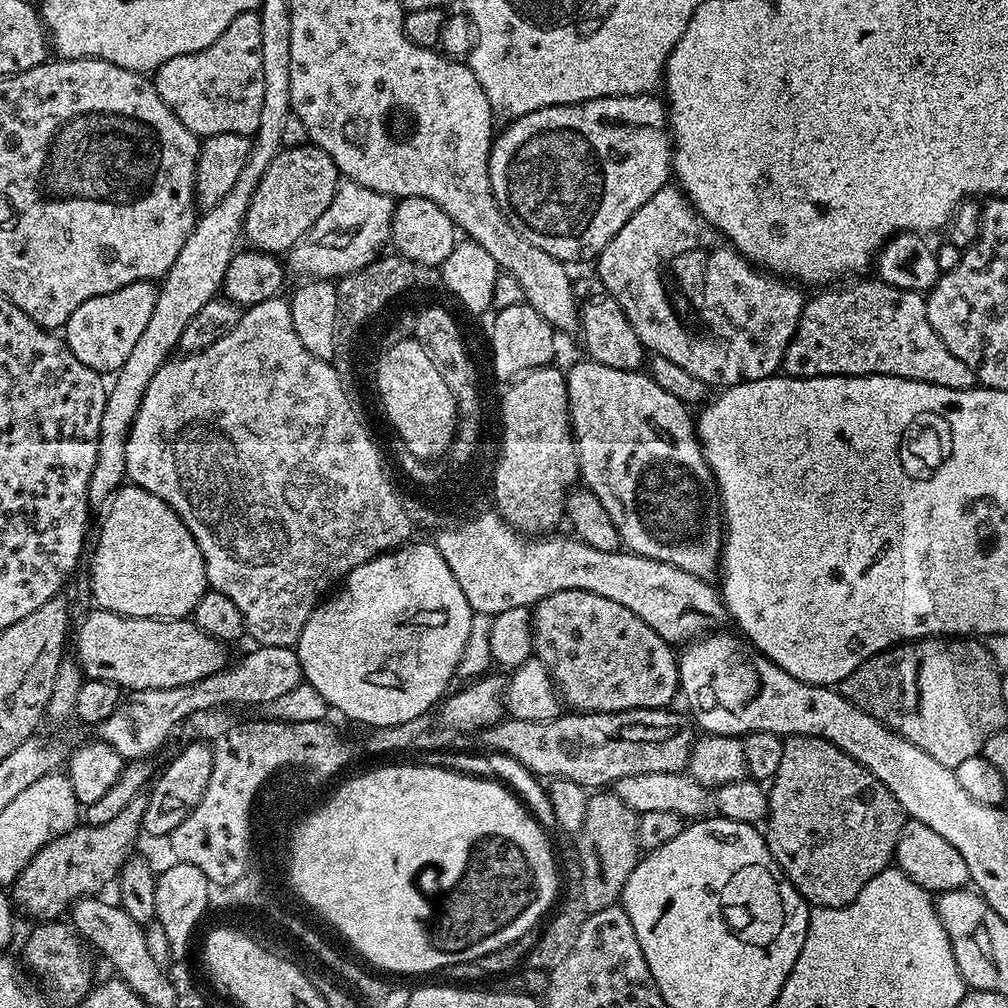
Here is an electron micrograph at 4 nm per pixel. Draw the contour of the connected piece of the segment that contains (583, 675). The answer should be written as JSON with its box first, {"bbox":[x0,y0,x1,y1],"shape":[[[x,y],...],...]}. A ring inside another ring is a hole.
{"bbox":[531,590,680,712],"shape":[[[558,590],[531,609],[535,659],[548,667],[557,693],[569,709],[578,712],[625,712],[635,708],[667,708],[680,692],[680,666],[673,645],[650,630],[638,614],[586,590]]]}

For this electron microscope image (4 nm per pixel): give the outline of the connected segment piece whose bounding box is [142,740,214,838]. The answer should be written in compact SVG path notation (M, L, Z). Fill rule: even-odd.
M192 740L168 765L164 773L155 777L147 793L146 814L142 814L143 831L152 836L168 838L171 832L182 822L202 800L209 785L214 765L213 745L207 740ZM160 776L160 777L159 777ZM156 784L156 785L155 785Z

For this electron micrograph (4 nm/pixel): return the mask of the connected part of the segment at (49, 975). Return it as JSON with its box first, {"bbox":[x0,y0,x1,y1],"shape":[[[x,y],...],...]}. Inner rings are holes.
{"bbox":[23,919,94,1006],"shape":[[[63,919],[45,920],[33,923],[31,926],[33,928],[29,930],[28,937],[24,940],[23,967],[29,973],[33,972],[31,975],[42,985],[47,999],[53,1005],[79,1006],[94,987],[91,956],[93,953],[90,951],[89,945],[85,943],[71,923],[65,922]]]}

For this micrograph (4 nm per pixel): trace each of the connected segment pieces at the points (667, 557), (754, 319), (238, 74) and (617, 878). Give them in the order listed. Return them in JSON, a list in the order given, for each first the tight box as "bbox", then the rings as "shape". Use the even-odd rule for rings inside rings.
[{"bbox":[567,358,722,578],"shape":[[[583,358],[572,369],[567,369],[568,377],[568,413],[572,419],[572,437],[576,440],[576,453],[580,463],[579,479],[583,487],[592,491],[606,508],[610,519],[617,527],[620,535],[620,543],[629,552],[635,552],[638,556],[645,556],[658,562],[666,562],[670,566],[678,566],[678,570],[686,570],[695,576],[712,578],[717,575],[721,567],[722,548],[719,543],[711,544],[712,536],[704,532],[704,503],[708,500],[708,495],[716,492],[716,479],[712,477],[712,468],[706,462],[704,449],[700,447],[700,437],[696,435],[696,420],[690,413],[689,405],[684,404],[674,394],[666,394],[658,382],[654,382],[652,377],[643,371],[637,370],[614,370],[614,366],[602,366],[597,360]]]},{"bbox":[594,186,806,390],"shape":[[[665,186],[662,190],[658,190],[658,194],[654,194],[654,198],[642,202],[642,206],[638,206],[638,210],[630,214],[626,226],[622,226],[622,230],[618,230],[618,234],[614,234],[614,238],[610,238],[608,245],[600,251],[600,255],[594,261],[594,267],[596,267],[595,275],[606,286],[608,295],[618,302],[618,306],[622,306],[622,314],[626,314],[630,326],[634,326],[634,334],[638,334],[641,344],[649,353],[670,358],[670,362],[682,366],[682,370],[694,374],[694,378],[702,378],[702,382],[706,382],[709,386],[716,387],[717,384],[717,389],[720,390],[732,388],[742,382],[754,382],[767,376],[775,376],[781,371],[786,346],[790,346],[794,338],[798,318],[802,314],[806,299],[805,293],[800,293],[801,289],[795,283],[749,264],[748,259],[715,226],[700,216],[696,207],[676,186]]]},{"bbox":[154,11,262,138],"shape":[[[259,11],[238,14],[226,30],[222,30],[222,38],[206,50],[198,50],[194,54],[182,54],[178,58],[170,58],[154,73],[154,83],[162,102],[174,110],[178,122],[186,126],[194,135],[201,138],[214,134],[242,134],[251,137],[258,130],[258,116],[262,114],[262,22]]]},{"bbox":[575,790,642,913],"shape":[[[596,790],[588,797],[585,821],[575,837],[576,852],[580,855],[580,879],[578,885],[581,888],[582,898],[589,913],[597,912],[603,908],[613,907],[623,897],[624,887],[634,870],[636,861],[641,859],[642,849],[638,846],[638,813],[630,810],[622,798],[616,796],[612,790]]]}]

